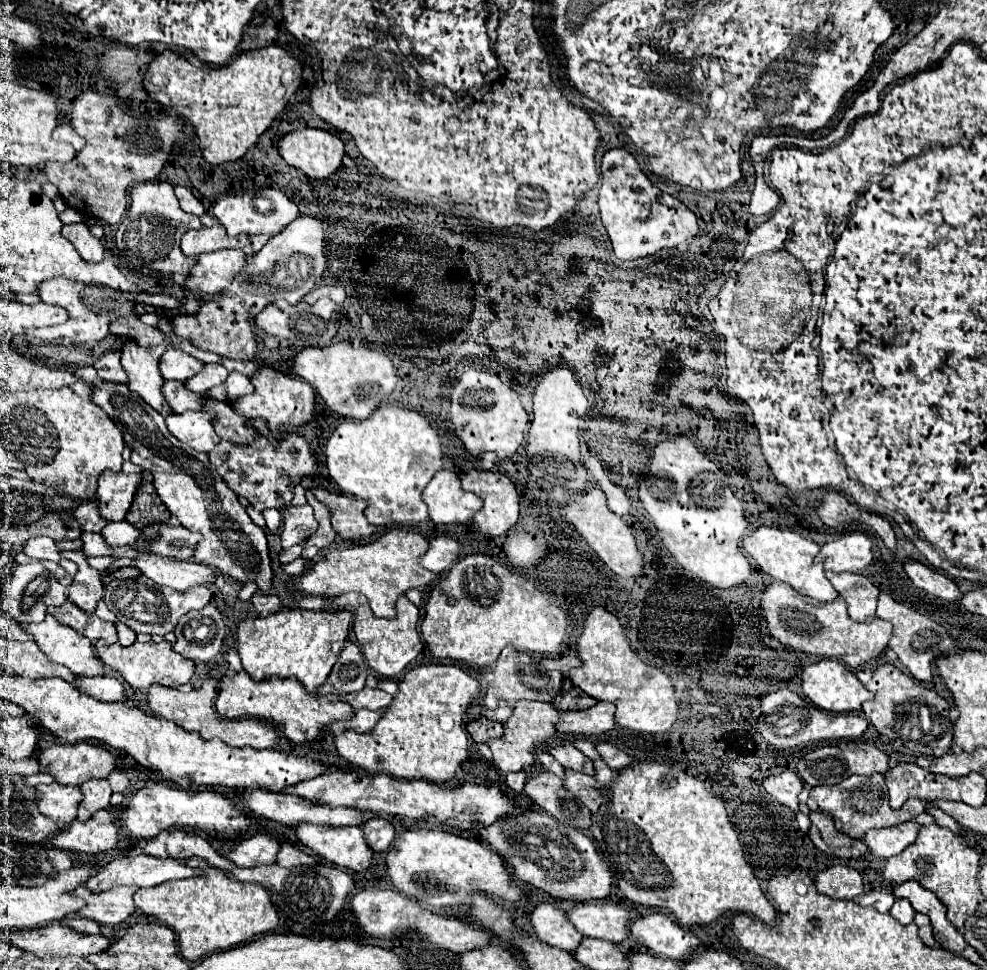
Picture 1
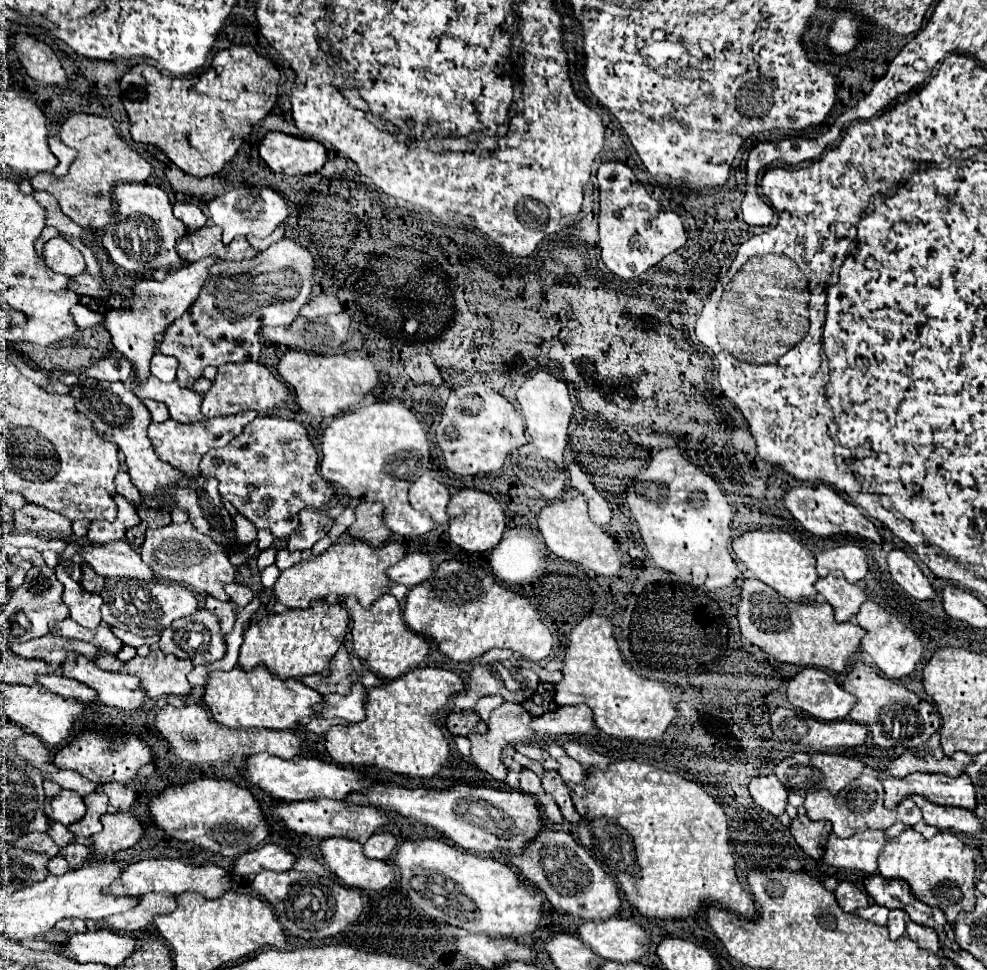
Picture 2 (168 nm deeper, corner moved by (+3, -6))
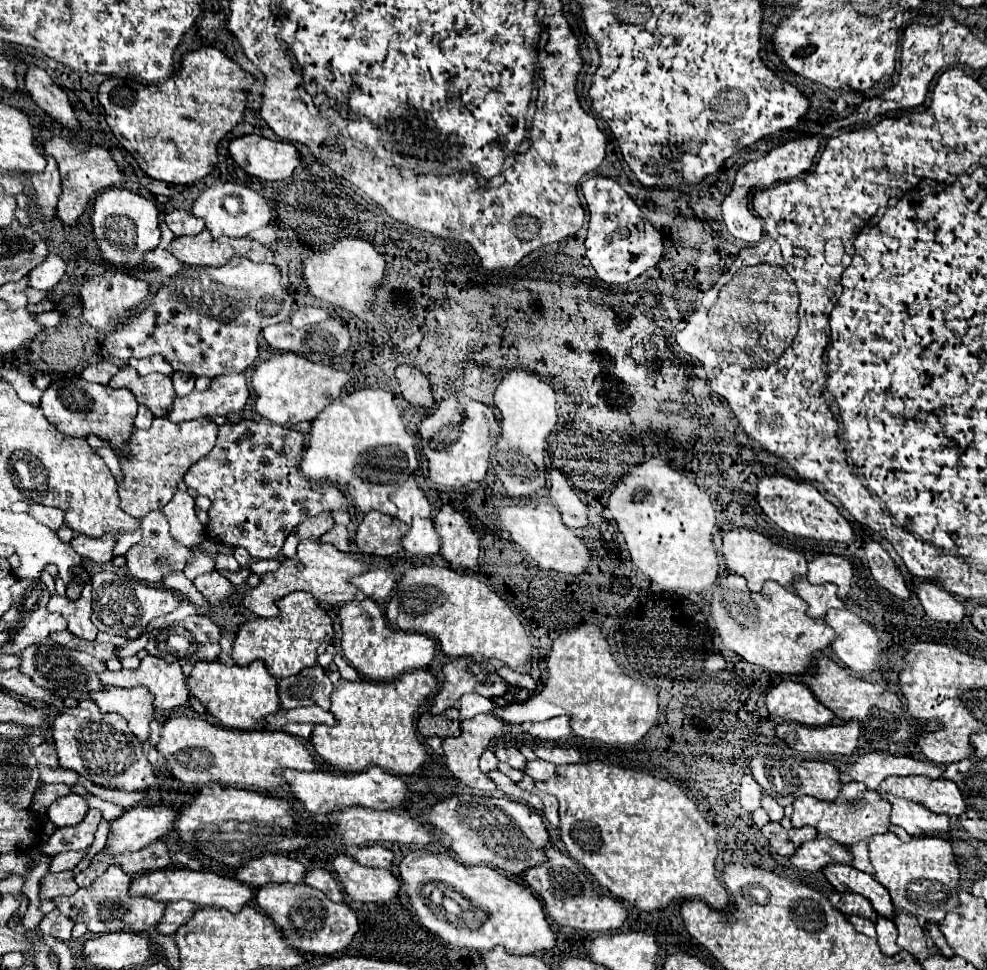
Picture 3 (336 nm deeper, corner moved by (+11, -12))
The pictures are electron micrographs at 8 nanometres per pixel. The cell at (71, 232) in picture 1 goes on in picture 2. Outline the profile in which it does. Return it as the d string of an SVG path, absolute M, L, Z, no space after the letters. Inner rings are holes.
M64 236L50 238L44 244L44 258L46 258L46 264L54 272L60 272L66 276L78 276L86 270L82 252L78 248L74 248Z

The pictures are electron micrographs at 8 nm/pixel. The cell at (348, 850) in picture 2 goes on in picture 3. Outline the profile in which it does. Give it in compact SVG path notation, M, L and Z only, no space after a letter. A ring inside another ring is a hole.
M336 856L334 870L354 902L390 902L398 896L400 880L390 870L372 870L360 866L350 856Z

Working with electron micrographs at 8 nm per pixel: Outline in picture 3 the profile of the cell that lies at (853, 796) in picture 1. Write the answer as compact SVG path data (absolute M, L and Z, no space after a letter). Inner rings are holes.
M850 782L842 784L842 790L834 802L822 802L812 796L800 796L794 800L794 814L792 814L792 826L812 826L818 830L818 834L828 836L836 840L838 844L856 844L860 840L866 840L876 834L888 832L888 800L882 798L878 792L868 790L862 782Z

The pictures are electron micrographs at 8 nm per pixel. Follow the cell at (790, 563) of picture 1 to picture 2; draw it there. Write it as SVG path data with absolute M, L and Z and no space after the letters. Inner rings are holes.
M752 530L742 536L738 536L732 542L734 554L744 562L744 566L762 582L766 582L770 588L774 588L778 594L786 596L794 602L814 602L818 592L814 588L818 574L816 574L816 560L810 550L806 550L798 540L794 540L786 532L764 532L764 530Z

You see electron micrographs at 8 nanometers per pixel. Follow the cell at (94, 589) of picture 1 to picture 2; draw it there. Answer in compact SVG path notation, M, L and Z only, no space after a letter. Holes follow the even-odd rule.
M62 558L58 562L58 566L56 566L56 576L64 584L64 596L62 596L62 600L68 606L72 620L76 620L80 626L96 628L100 624L102 598L96 596L96 594L92 594L92 592L86 592L82 588L82 584L76 582L72 578L72 574L66 570L70 566L72 566L70 558Z

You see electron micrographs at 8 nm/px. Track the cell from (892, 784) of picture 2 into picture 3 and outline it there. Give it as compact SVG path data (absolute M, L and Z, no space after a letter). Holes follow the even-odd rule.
M892 776L882 782L880 792L890 792L900 798L916 800L928 806L928 810L948 816L960 816L966 808L962 794L952 780L932 780L926 776Z

